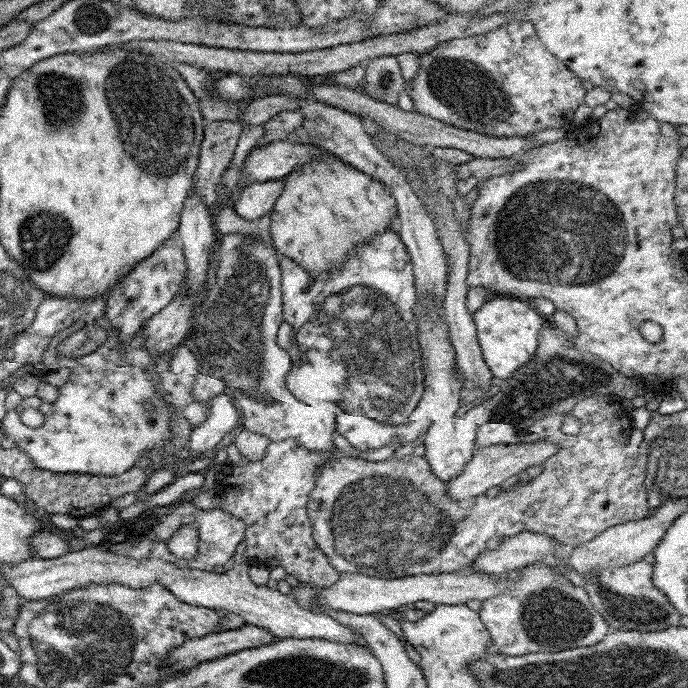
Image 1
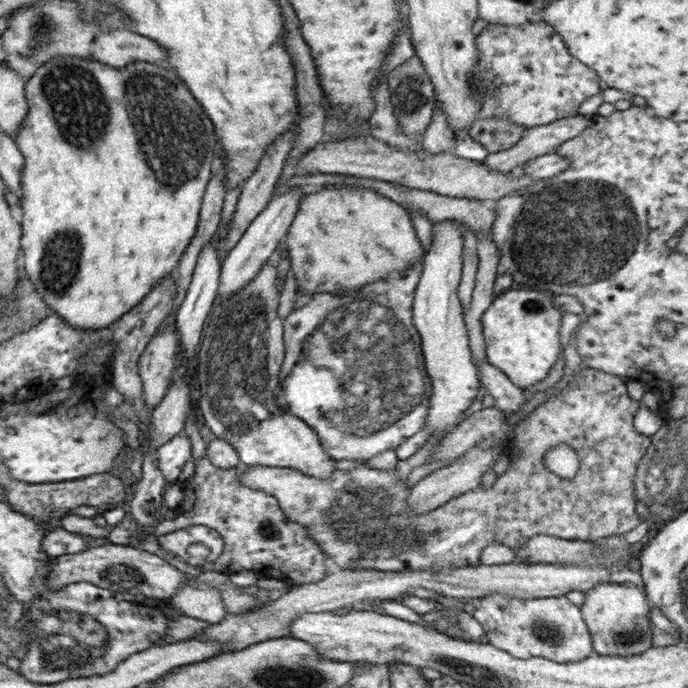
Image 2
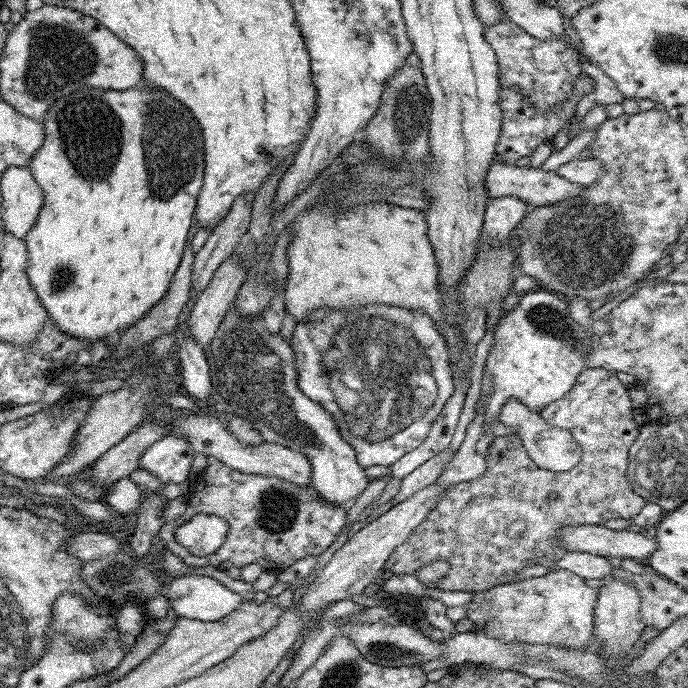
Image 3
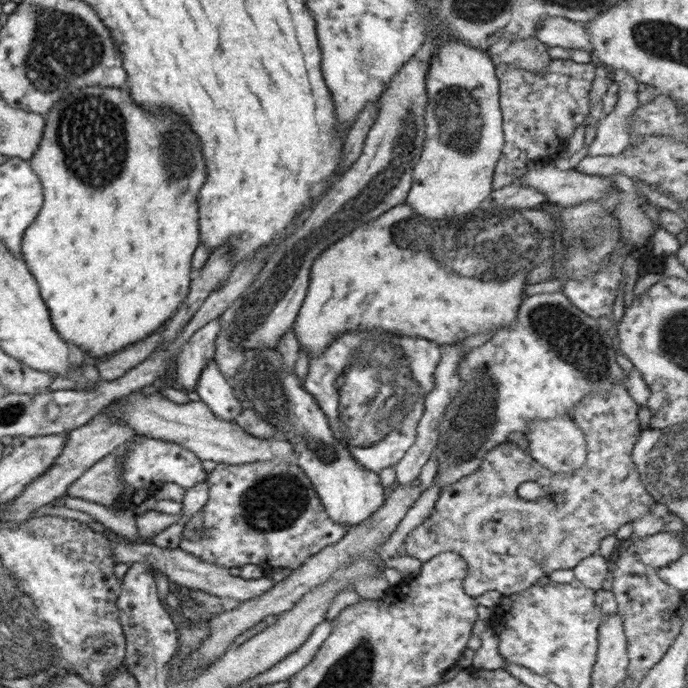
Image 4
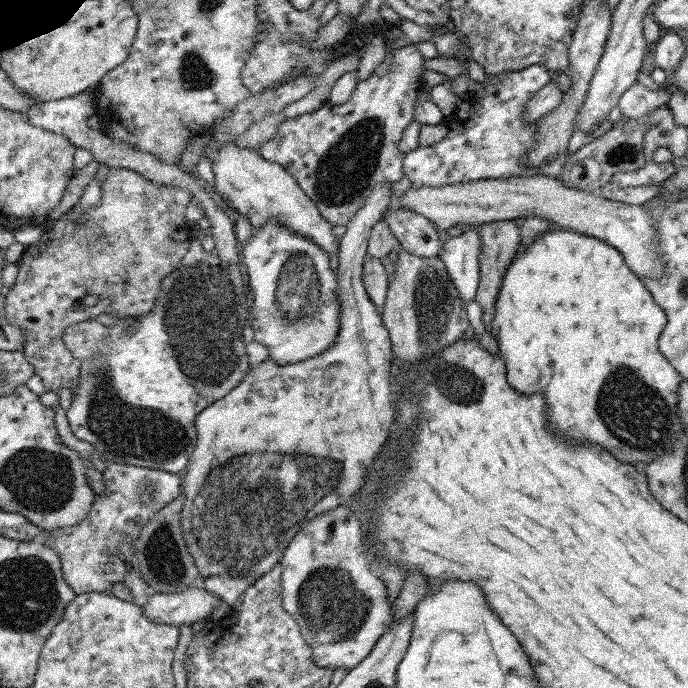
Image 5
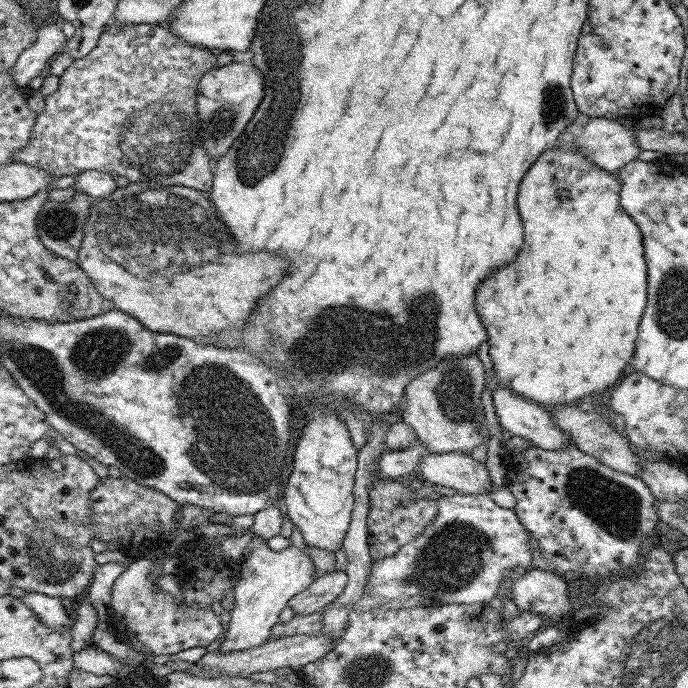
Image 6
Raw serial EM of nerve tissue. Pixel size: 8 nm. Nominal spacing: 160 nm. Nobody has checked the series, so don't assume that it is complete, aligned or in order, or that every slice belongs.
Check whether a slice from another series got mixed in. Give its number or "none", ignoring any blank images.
none

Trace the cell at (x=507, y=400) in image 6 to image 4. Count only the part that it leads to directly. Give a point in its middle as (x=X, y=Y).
(x=193, y=358)

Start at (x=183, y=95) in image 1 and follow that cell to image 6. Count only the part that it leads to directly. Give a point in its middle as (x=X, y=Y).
(x=561, y=322)

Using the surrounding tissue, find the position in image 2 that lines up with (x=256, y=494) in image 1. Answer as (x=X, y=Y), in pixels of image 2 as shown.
(x=230, y=506)

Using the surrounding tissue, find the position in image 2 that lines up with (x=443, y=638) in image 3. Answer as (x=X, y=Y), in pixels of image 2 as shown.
(x=466, y=642)

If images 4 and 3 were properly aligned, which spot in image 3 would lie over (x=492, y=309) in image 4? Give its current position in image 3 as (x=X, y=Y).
(x=496, y=312)

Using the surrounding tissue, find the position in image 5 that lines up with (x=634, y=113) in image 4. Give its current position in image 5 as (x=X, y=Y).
(x=178, y=686)

